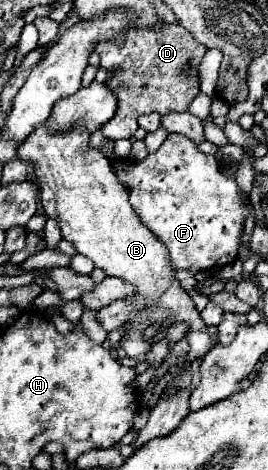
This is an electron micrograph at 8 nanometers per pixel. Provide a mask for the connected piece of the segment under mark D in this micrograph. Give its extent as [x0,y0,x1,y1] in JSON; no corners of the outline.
[96,24,206,140]

